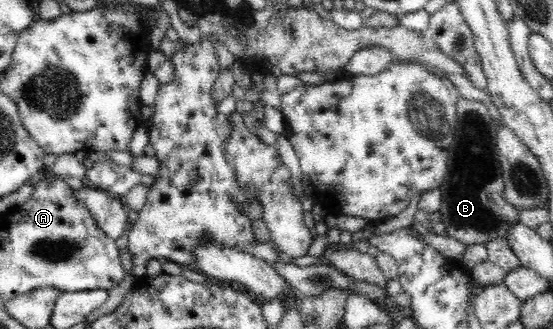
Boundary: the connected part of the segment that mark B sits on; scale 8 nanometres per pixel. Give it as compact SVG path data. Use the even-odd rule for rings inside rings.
M458 96L456 104L456 131L450 146L448 170L439 190L443 197L441 222L446 232L466 247L487 244L497 238L505 239L513 223L520 222L519 209L503 199L503 169L500 163L497 131L489 115L487 104L463 99Z

